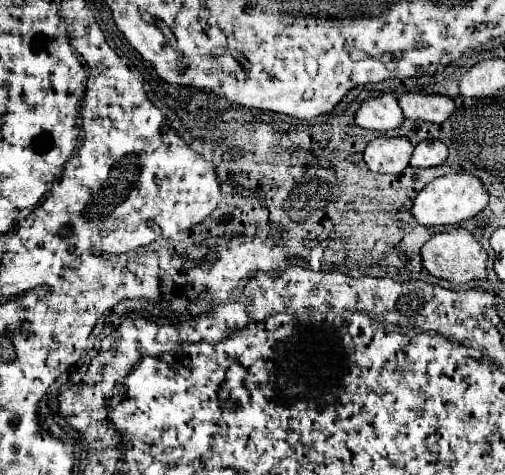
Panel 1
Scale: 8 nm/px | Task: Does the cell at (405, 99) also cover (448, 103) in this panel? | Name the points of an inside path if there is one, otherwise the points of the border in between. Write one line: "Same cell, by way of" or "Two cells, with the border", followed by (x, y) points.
Same cell, by way of (426, 101)

